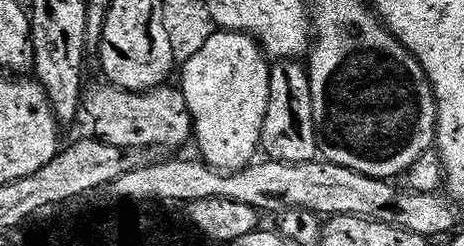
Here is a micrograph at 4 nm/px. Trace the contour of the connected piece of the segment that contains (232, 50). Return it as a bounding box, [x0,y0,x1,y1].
[181,29,272,173]

